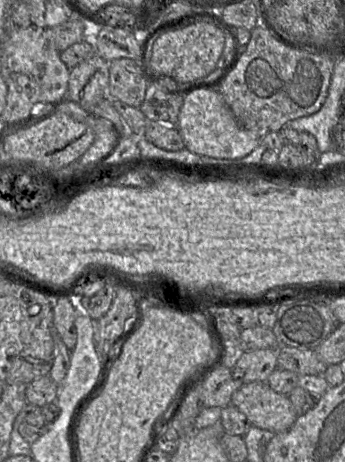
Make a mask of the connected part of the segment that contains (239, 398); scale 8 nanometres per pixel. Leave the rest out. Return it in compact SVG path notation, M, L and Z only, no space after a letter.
M267 382L244 383L233 393L231 405L247 417L251 426L268 430L274 434L291 428L298 417L288 396L275 392Z

